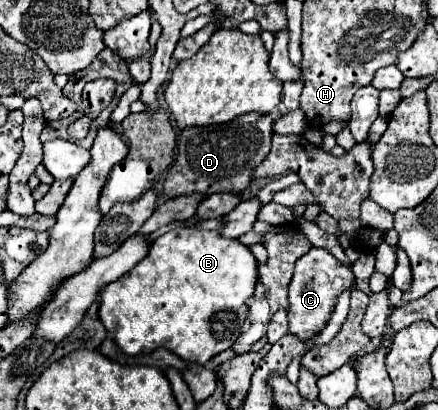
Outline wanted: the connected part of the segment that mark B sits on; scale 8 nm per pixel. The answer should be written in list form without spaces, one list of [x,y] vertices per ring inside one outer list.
[[[180,228],[156,238],[144,260],[100,292],[98,316],[110,338],[126,354],[148,354],[156,348],[166,348],[188,364],[208,364],[216,354],[232,348],[236,342],[248,312],[246,300],[254,296],[256,282],[258,262],[248,246],[224,238],[218,230]]]

